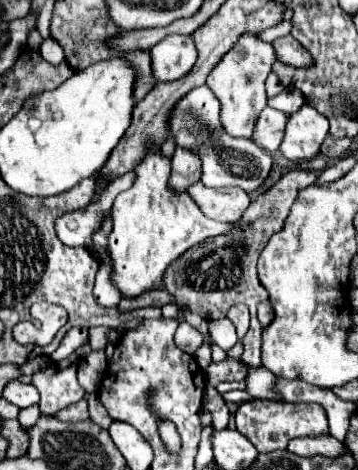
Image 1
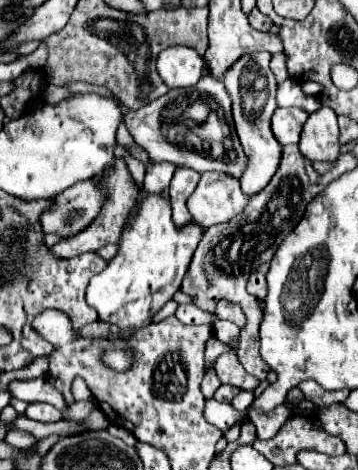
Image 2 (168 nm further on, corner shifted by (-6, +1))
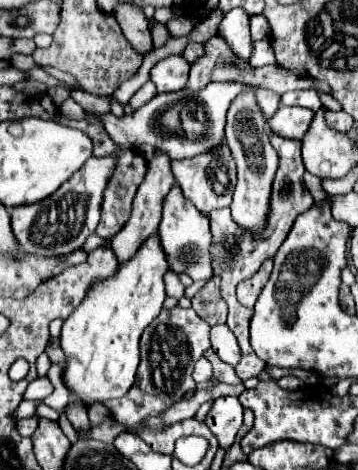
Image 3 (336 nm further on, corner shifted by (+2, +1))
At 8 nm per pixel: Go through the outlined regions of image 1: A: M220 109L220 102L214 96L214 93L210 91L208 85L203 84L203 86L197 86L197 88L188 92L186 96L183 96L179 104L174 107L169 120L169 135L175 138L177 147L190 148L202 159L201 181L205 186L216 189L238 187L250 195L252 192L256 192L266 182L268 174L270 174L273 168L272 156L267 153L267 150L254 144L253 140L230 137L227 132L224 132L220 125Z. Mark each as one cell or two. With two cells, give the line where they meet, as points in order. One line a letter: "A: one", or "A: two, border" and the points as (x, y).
A: one

